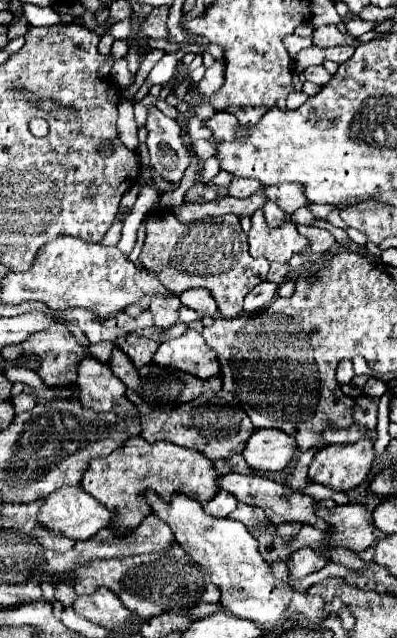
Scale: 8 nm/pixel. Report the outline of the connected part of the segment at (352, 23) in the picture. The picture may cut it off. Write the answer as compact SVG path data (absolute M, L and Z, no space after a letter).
M350 18L346 20L346 32L352 36L362 36L364 32L374 30L374 26L378 26L378 22L364 22L360 18Z

